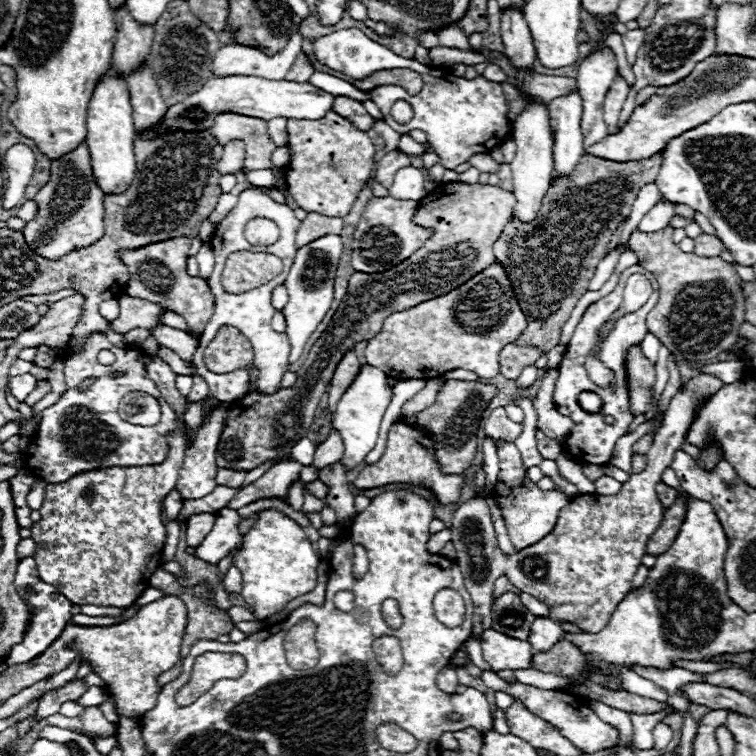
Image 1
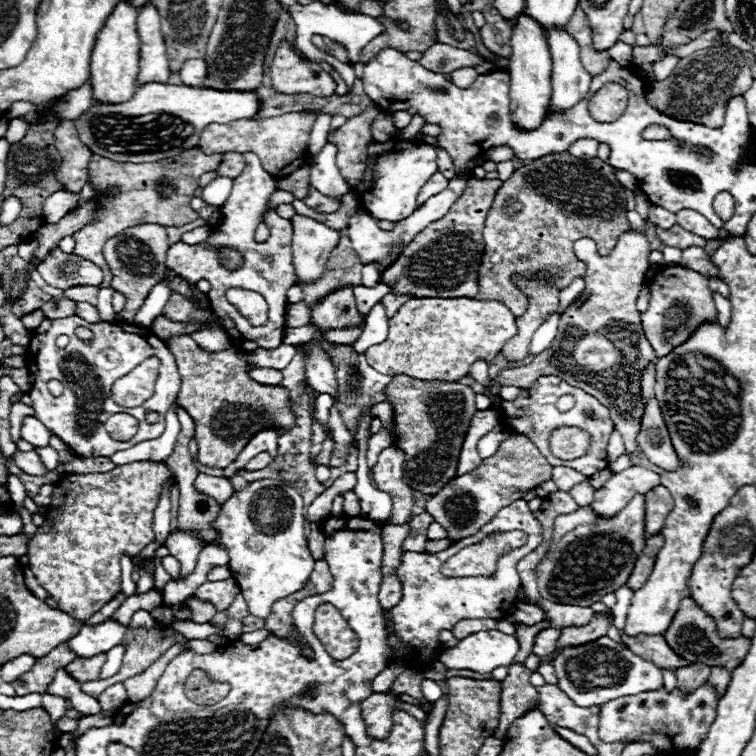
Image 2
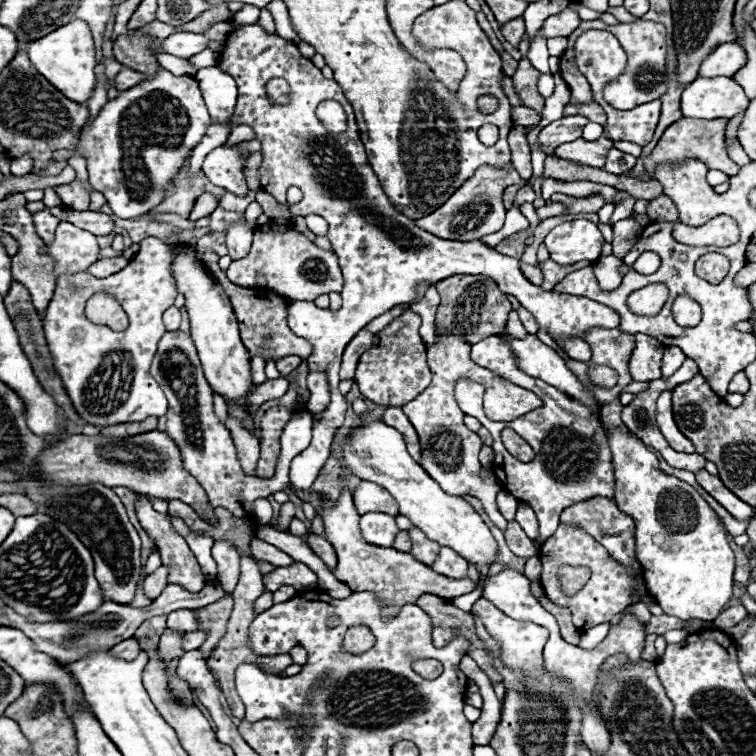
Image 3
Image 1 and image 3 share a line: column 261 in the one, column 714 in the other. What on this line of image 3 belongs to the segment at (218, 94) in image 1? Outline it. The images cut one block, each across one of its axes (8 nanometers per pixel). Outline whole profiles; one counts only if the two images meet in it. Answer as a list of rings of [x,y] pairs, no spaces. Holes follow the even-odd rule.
[[[726,76],[696,78],[680,98],[680,110],[686,118],[734,118],[746,110],[748,98],[738,82]]]

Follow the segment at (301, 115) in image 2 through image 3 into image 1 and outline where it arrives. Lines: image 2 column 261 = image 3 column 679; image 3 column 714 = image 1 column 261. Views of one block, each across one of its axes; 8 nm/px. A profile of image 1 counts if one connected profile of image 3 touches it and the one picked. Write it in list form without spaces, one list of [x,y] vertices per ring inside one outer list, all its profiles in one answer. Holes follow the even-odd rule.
[[[224,112],[214,118],[212,136],[216,136],[218,144],[228,144],[232,140],[246,142],[246,170],[262,170],[272,168],[270,156],[276,150],[268,132],[266,120],[256,120],[250,116],[240,116],[236,112]]]

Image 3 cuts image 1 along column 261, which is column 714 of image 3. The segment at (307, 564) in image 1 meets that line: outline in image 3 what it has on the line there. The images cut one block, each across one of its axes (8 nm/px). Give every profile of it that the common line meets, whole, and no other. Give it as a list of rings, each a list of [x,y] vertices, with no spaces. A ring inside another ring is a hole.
[[[600,416],[602,428],[608,436],[612,450],[612,468],[614,468],[614,500],[622,512],[634,518],[636,522],[636,554],[644,568],[644,580],[648,592],[654,596],[656,604],[670,616],[682,620],[708,620],[712,622],[732,598],[732,574],[734,574],[734,552],[728,546],[726,530],[716,516],[716,512],[706,504],[706,500],[690,484],[664,474],[660,470],[658,458],[652,450],[644,446],[640,438],[632,432],[622,432],[620,428],[610,428]]]

